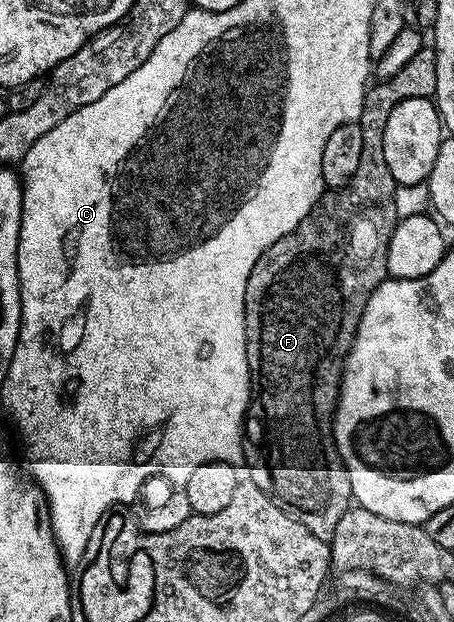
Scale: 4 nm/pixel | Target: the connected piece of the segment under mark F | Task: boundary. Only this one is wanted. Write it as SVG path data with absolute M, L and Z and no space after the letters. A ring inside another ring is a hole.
M423 48L420 52L416 52L416 56L412 56L412 60L408 60L408 64L404 64L404 68L400 68L400 72L396 72L396 76L375 81L367 89L366 99L357 120L358 127L362 129L364 136L364 152L360 152L360 164L356 167L356 173L352 175L352 180L338 190L327 189L319 202L308 212L308 216L304 216L304 220L300 220L300 224L296 224L296 228L292 232L288 232L288 236L276 240L276 244L272 244L272 248L268 248L262 253L260 260L256 260L256 264L248 276L248 284L244 292L246 351L248 352L248 368L250 369L250 405L246 407L242 436L244 466L250 469L249 481L254 482L256 488L260 488L260 492L264 492L272 500L272 504L276 504L276 508L280 508L280 512L288 512L288 516L292 516L292 520L300 520L300 524L304 524L304 528L308 528L308 532L312 532L312 536L320 536L320 540L325 542L329 542L333 538L336 524L340 524L340 516L344 516L344 512L352 505L348 472L344 468L338 450L334 447L334 407L338 405L338 390L342 387L342 367L346 365L346 357L350 355L358 325L364 316L364 308L368 304L368 296L372 296L372 292L376 292L379 284L385 282L388 277L386 273L388 244L392 240L392 232L399 220L396 212L396 192L399 185L394 181L392 172L388 172L388 168L384 164L384 128L388 128L388 116L392 112L392 108L396 108L396 104L404 104L404 100L416 100L417 98L433 99L435 92L436 56L433 49L430 48Z

